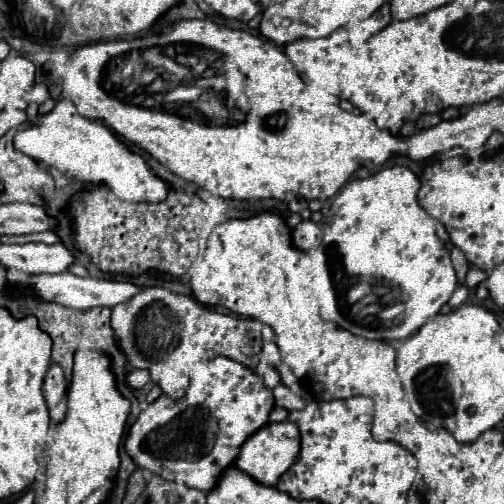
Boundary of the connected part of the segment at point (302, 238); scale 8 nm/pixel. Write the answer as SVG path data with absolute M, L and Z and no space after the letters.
M302 220L296 228L292 228L292 240L298 250L310 250L320 238L320 228L312 220Z

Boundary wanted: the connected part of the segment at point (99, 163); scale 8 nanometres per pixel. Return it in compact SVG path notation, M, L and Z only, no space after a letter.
M70 98L58 100L52 112L40 116L38 124L16 132L14 146L26 156L32 156L44 166L58 168L70 178L92 184L104 182L126 202L160 202L168 194L169 185L150 171L140 154L134 154L106 126L80 116Z

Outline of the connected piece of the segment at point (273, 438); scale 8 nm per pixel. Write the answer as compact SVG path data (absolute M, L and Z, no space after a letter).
M284 420L284 422L268 422L262 428L258 428L242 446L240 454L234 460L234 466L258 480L260 484L274 486L278 478L296 462L300 450L300 432L294 422Z

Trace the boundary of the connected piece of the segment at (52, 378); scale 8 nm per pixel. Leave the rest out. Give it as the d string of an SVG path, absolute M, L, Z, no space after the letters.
M52 364L48 368L46 380L44 380L44 396L46 396L48 408L54 408L66 396L66 378L58 364Z

